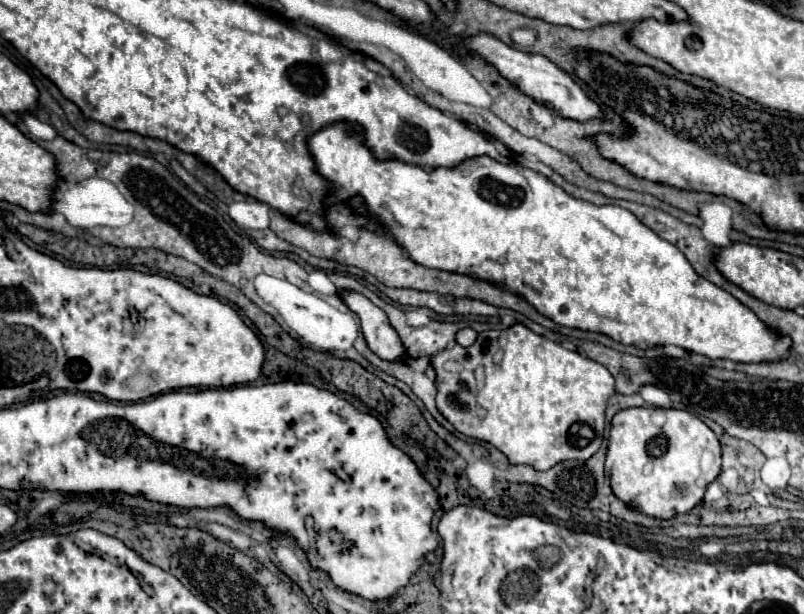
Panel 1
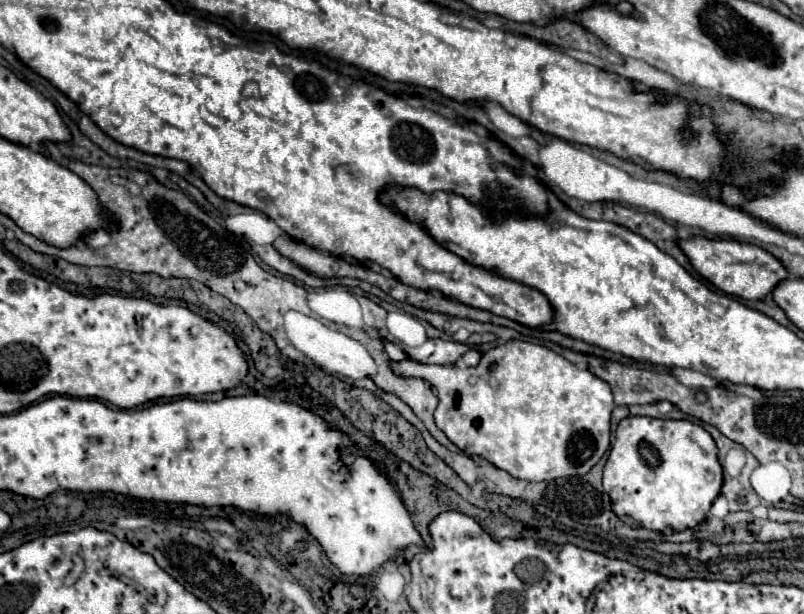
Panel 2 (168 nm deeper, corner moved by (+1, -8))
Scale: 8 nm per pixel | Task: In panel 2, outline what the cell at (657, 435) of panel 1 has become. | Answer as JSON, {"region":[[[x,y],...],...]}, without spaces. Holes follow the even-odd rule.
{"region":[[[648,416],[624,418],[616,428],[616,440],[604,466],[604,490],[610,494],[614,514],[628,526],[648,530],[670,528],[682,532],[706,520],[712,502],[722,488],[722,466],[712,436],[690,420],[658,420]]]}

